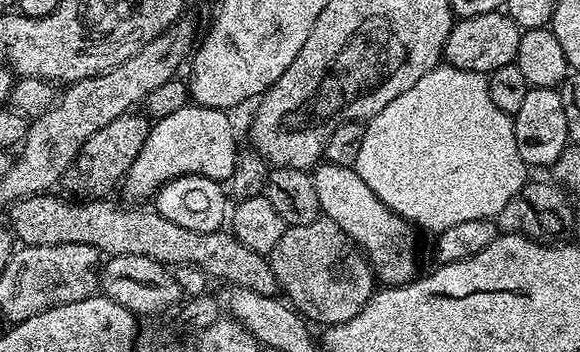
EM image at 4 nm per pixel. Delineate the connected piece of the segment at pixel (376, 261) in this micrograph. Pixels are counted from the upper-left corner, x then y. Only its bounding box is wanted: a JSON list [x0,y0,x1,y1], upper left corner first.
[312,161,419,287]

